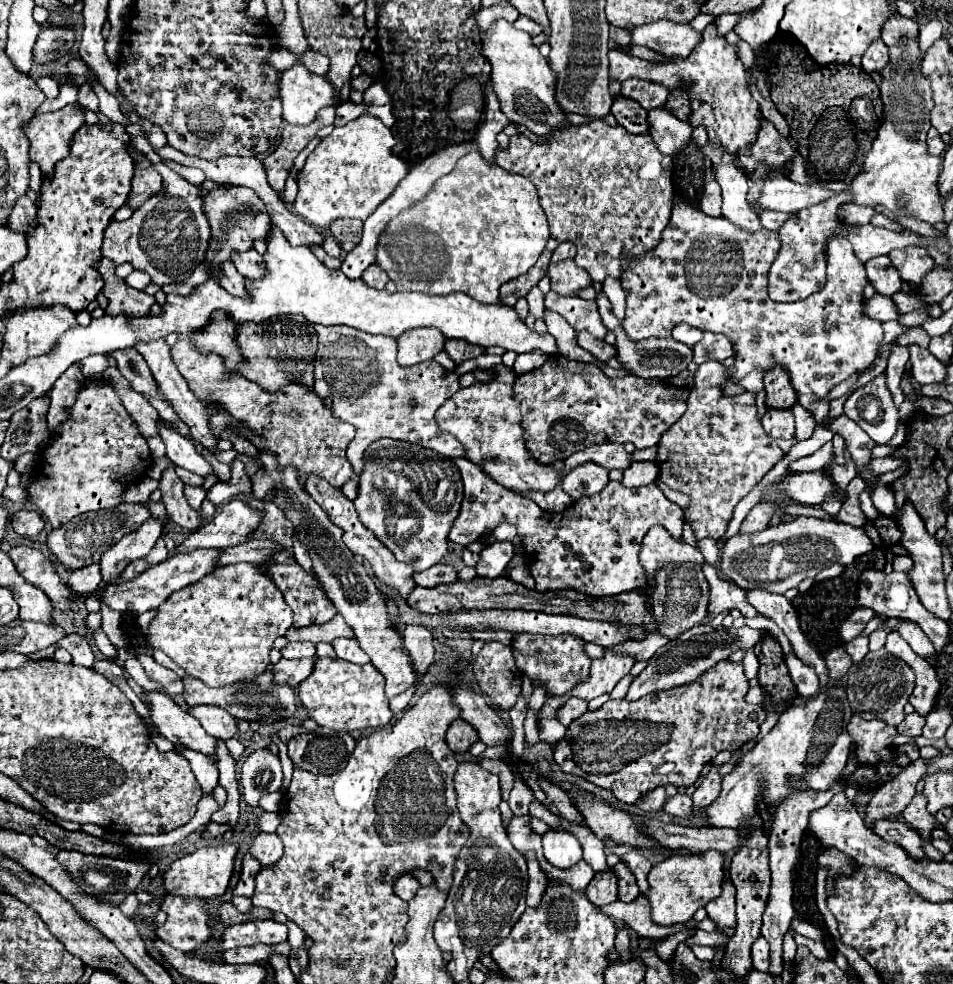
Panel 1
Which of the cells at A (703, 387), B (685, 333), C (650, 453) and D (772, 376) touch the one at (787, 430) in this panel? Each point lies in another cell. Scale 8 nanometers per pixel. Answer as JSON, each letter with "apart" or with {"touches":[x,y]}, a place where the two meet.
{"A":{"touches":[771,437]},"B":"apart","C":"apart","D":{"touches":[778,408]}}

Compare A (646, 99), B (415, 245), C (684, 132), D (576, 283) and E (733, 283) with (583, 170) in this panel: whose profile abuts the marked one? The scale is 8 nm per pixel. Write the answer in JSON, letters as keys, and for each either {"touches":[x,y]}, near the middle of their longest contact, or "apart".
{"A":"apart","B":{"touches":[535,189]},"C":{"touches":[657,148]},"D":{"touches":[583,269]},"E":{"touches":[659,238]}}

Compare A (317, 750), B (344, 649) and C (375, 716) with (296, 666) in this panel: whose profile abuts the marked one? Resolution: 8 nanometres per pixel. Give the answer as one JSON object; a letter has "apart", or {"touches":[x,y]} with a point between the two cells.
{"A":"apart","B":"apart","C":{"touches":[308,675]}}

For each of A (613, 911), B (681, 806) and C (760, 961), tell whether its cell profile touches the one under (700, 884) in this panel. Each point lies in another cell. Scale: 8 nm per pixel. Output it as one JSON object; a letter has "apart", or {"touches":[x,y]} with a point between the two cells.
{"A":{"touches":[654,921]},"B":"apart","C":"apart"}

